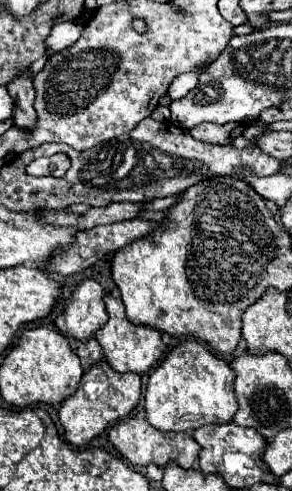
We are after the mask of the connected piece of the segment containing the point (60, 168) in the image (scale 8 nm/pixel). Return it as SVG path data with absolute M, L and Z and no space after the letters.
M55 153L51 157L41 157L41 159L35 159L31 161L25 171L29 175L35 175L35 177L43 177L43 175L51 175L51 177L63 177L69 169L71 161L65 153Z

